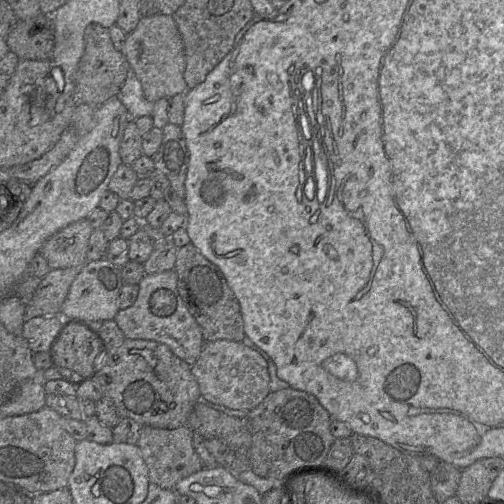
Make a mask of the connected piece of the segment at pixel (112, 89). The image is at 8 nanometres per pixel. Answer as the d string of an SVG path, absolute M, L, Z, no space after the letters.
M96 23L88 25L84 32L84 52L75 76L77 101L100 106L113 97L117 97L129 69L127 59L113 45L109 29Z

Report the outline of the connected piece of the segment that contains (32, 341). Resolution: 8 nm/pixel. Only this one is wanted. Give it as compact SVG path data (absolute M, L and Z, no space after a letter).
M60 315L29 318L23 323L22 337L33 353L50 352L64 326L64 318Z

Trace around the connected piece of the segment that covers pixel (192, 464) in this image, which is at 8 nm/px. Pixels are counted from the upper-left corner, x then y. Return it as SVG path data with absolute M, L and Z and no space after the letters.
M186 425L175 429L141 427L137 447L146 464L150 483L167 490L174 490L179 481L203 468L193 447L193 435L192 430Z

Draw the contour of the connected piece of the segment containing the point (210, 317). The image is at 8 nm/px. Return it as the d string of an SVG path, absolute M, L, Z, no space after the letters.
M190 242L178 248L174 271L178 292L202 330L205 342L231 340L242 342L246 333L241 307L220 269Z

